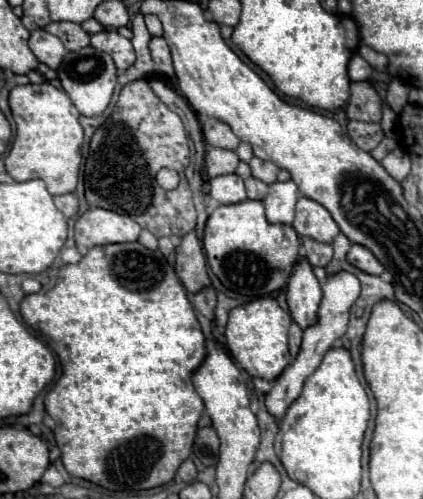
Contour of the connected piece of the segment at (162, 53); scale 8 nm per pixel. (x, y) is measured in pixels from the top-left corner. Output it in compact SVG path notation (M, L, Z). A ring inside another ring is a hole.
M152 37L152 41L150 41L148 47L150 47L150 53L152 53L152 59L154 59L156 69L162 75L172 77L174 75L174 69L172 69L172 57L170 57L170 47L168 47L166 39L164 37Z

